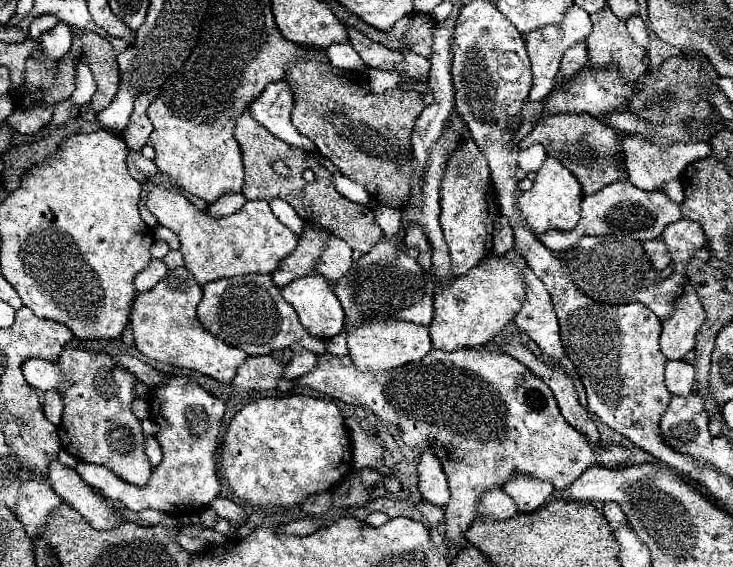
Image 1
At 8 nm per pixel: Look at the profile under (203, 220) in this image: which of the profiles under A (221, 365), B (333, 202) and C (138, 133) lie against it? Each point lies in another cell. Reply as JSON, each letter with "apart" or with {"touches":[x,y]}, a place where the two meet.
{"A":{"touches":[193,275]},"B":{"touches":[259,199]},"C":"apart"}

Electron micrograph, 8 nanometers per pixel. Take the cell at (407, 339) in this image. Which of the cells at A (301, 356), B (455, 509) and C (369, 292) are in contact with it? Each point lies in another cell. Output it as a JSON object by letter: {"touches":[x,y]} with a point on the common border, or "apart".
{"A":"apart","B":{"touches":[389,368]},"C":{"touches":[389,317]}}

